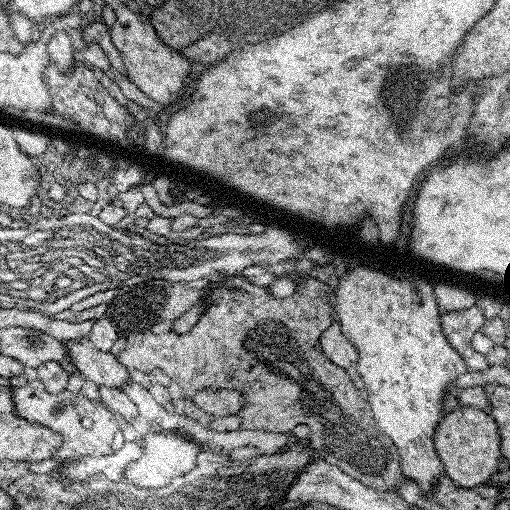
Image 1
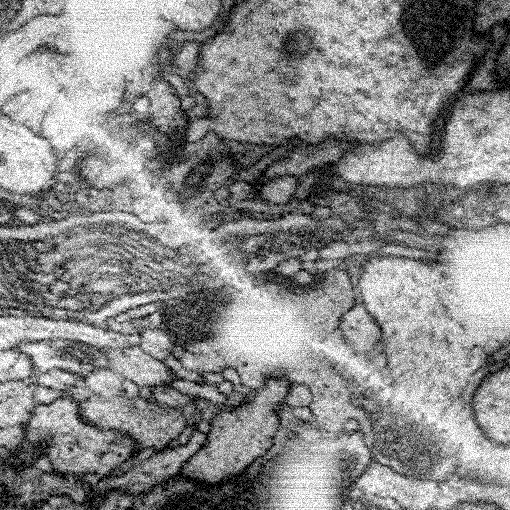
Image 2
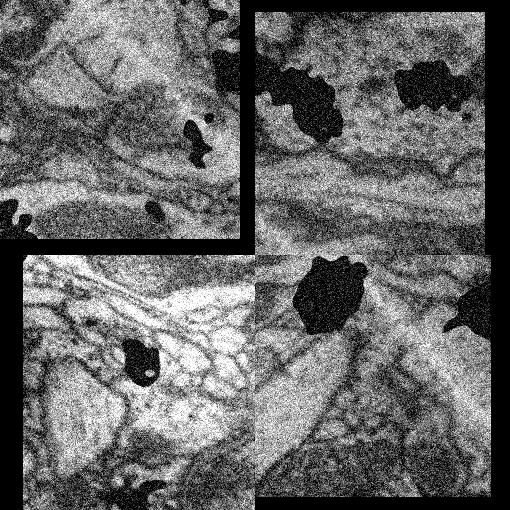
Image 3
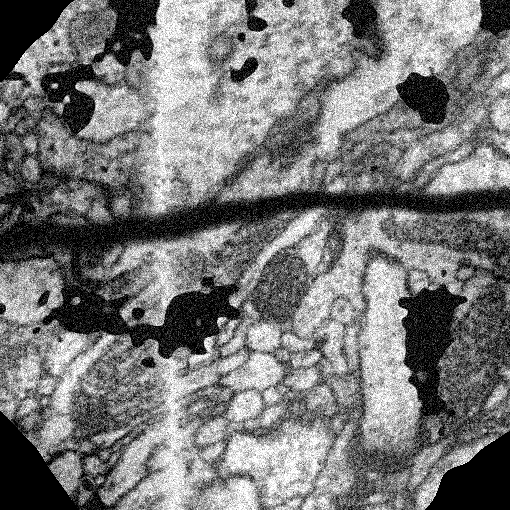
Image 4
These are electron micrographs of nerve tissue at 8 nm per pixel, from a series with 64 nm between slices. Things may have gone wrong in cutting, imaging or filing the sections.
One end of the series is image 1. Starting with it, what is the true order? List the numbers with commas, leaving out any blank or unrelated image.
1, 2, 4, 3

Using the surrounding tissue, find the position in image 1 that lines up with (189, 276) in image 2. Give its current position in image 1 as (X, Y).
(137, 271)

